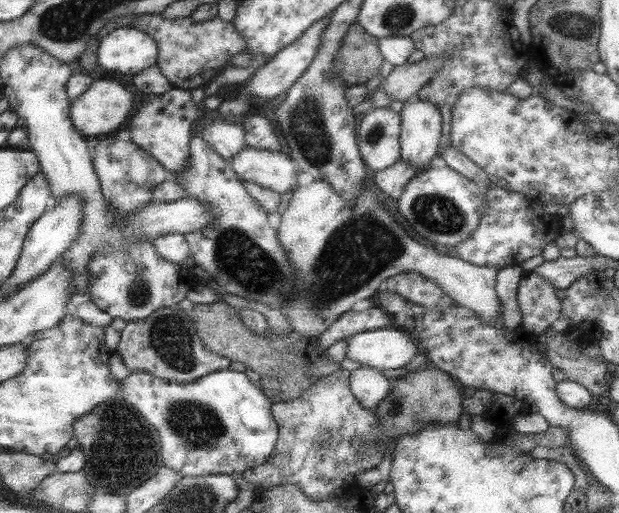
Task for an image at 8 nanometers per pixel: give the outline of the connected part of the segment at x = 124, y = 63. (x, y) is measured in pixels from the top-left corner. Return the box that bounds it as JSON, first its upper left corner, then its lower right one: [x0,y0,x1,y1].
[96,25,157,76]

